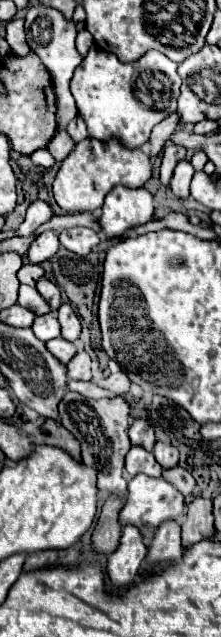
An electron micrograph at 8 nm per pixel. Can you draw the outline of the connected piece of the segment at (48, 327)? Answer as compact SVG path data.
M48 313L48 315L42 315L42 317L36 317L34 323L32 323L32 331L34 335L40 339L40 341L50 341L54 337L60 337L60 323L56 319L54 313Z

